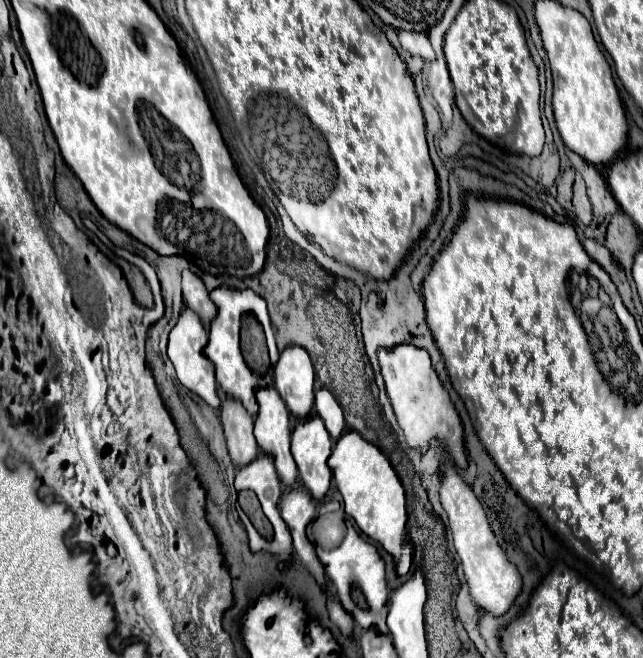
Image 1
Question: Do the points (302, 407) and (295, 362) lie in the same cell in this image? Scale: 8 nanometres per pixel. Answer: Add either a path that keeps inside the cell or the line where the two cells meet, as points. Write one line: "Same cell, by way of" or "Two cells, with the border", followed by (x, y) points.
Same cell, by way of (302, 385)

